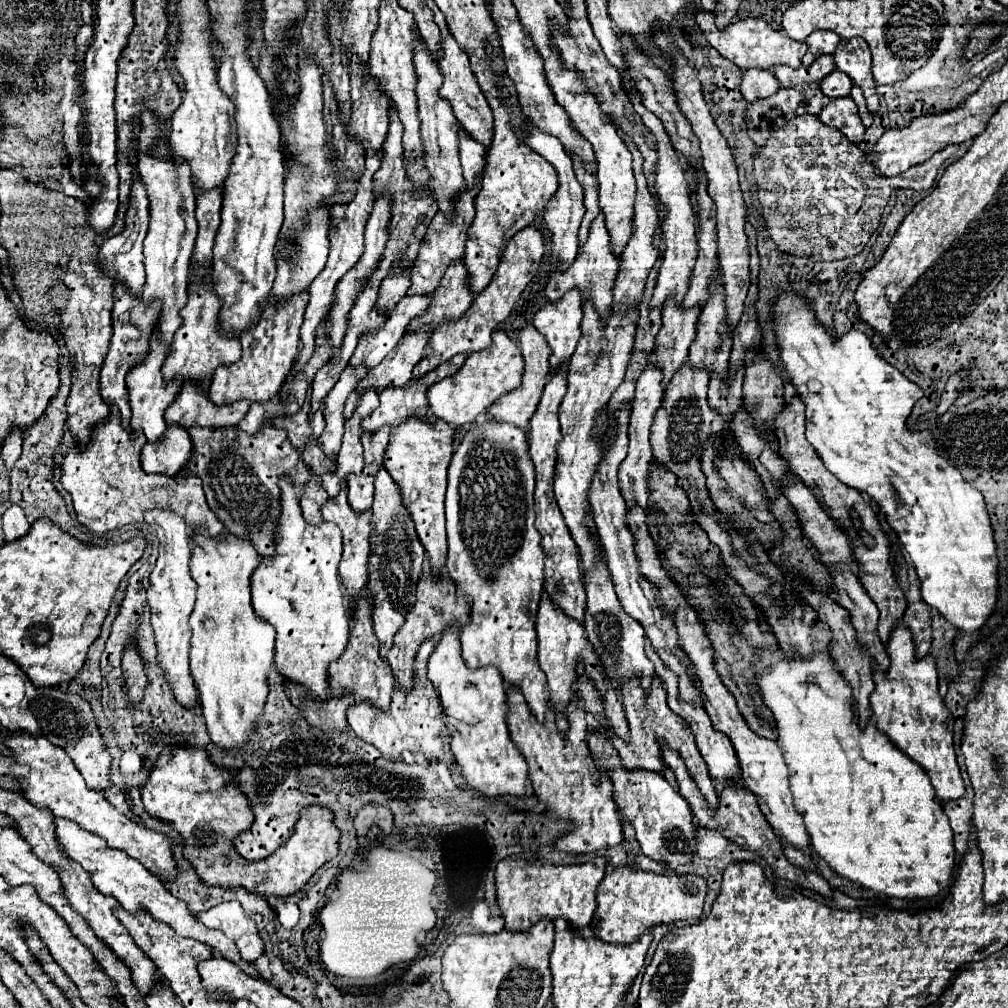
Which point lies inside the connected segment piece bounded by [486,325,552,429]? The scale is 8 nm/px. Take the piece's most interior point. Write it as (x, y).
(517, 407)

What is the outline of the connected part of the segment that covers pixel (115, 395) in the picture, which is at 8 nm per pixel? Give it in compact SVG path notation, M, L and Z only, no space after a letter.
M114 283L114 309L112 309L112 325L114 335L110 341L110 351L106 355L106 361L100 371L100 391L106 403L116 405L122 415L122 425L130 427L130 403L128 403L128 389L124 385L126 373L148 353L148 339L152 333L152 327L160 313L160 305L144 305L140 297L132 297L128 289L124 289L124 283Z

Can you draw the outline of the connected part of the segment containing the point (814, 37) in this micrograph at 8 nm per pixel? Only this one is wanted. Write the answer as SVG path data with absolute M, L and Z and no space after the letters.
M816 31L812 33L808 39L806 39L806 45L808 45L808 51L806 55L802 57L802 65L808 67L812 65L812 61L820 55L832 55L838 47L838 41L840 37L834 33L834 31Z

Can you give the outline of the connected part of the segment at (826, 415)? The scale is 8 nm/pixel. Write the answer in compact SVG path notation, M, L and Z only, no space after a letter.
M782 293L780 295L778 303L774 305L774 327L776 327L776 337L778 337L782 365L788 371L788 377L790 377L792 385L796 387L800 399L806 403L806 439L816 449L816 453L824 461L826 469L834 477L838 477L844 485L848 485L852 489L858 489L860 493L866 493L878 505L878 509L884 513L888 527L896 533L898 541L904 545L906 553L910 555L910 559L914 563L914 569L916 569L918 579L922 583L922 599L930 607L936 607L940 611L940 615L946 617L946 621L950 621L958 629L962 629L962 631L976 631L976 629L980 629L986 623L988 615L992 613L992 609L996 605L996 593L998 593L998 557L996 557L994 533L992 533L992 527L990 527L990 519L988 519L988 513L986 513L986 503L984 503L982 493L978 489L972 489L972 485L962 479L960 471L956 467L952 467L948 461L944 461L944 457L940 457L934 447L930 447L930 439L932 439L930 431L910 431L906 427L906 419L910 417L914 403L924 395L924 391L916 383L908 381L896 367L892 367L882 357L878 357L878 353L874 351L870 339L862 331L852 329L844 337L832 341L828 331L816 321L812 307L804 299L800 299L796 293Z

